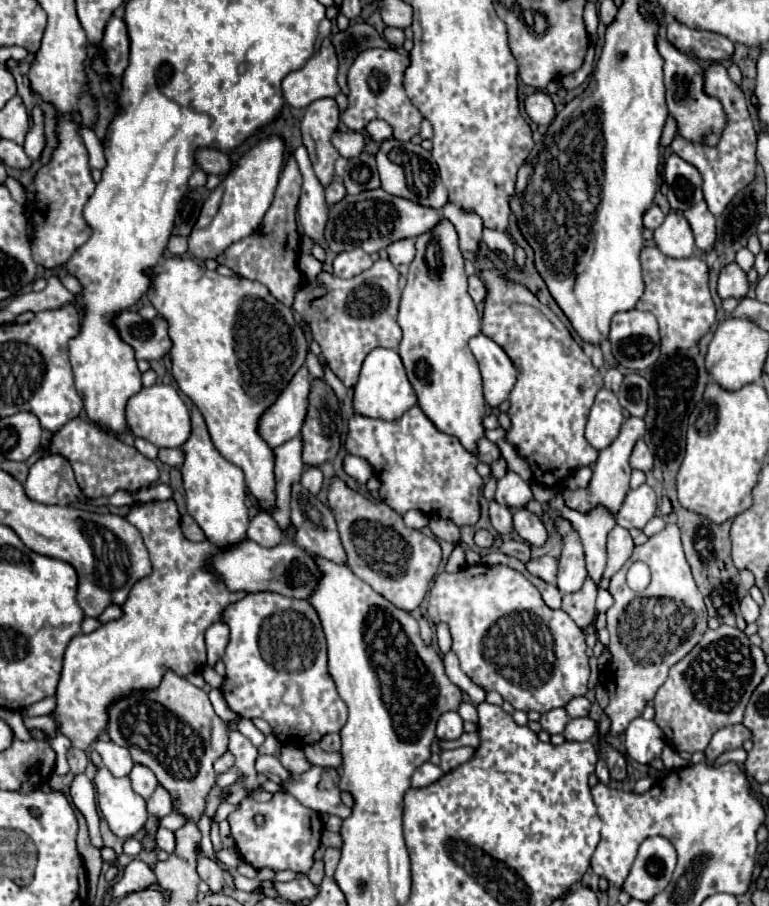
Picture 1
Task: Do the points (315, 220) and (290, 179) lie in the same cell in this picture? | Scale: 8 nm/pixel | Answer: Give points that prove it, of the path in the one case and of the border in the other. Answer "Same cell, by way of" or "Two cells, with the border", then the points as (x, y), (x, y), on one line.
Two cells, with the border (294, 154), (296, 161), (299, 165), (300, 173), (303, 177), (301, 195), (297, 206), (297, 224), (299, 225), (299, 230), (302, 235)

